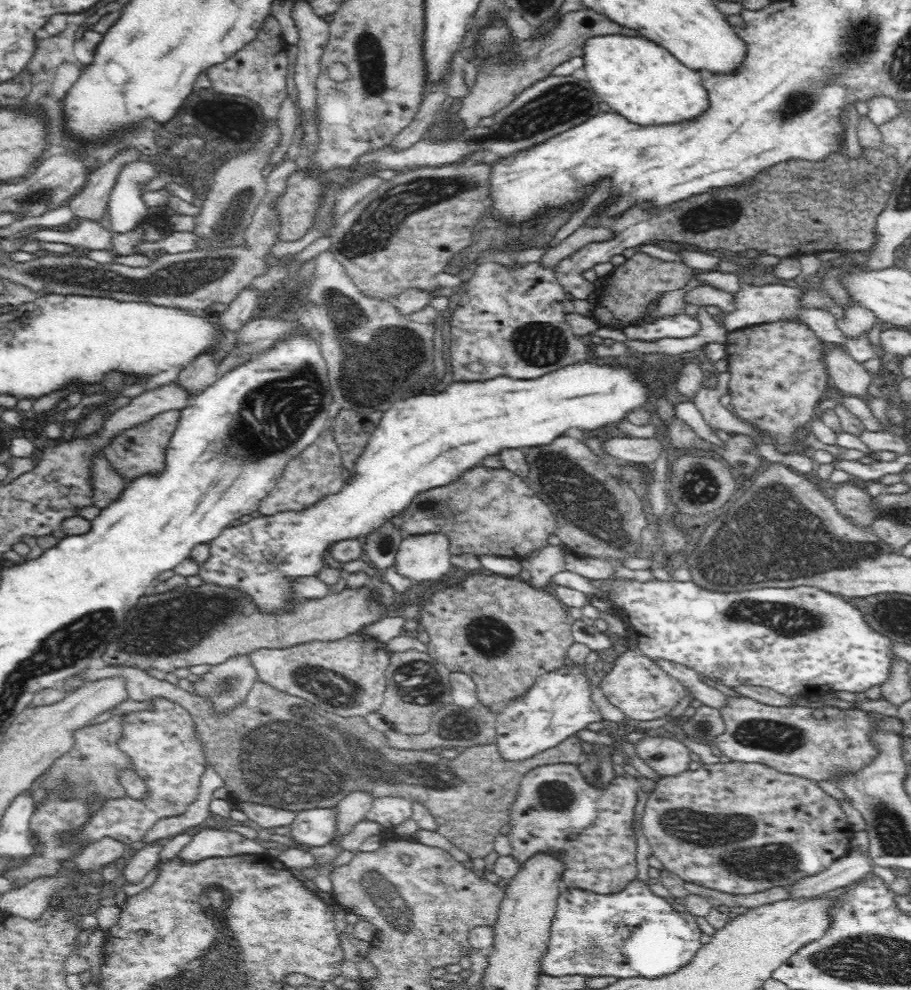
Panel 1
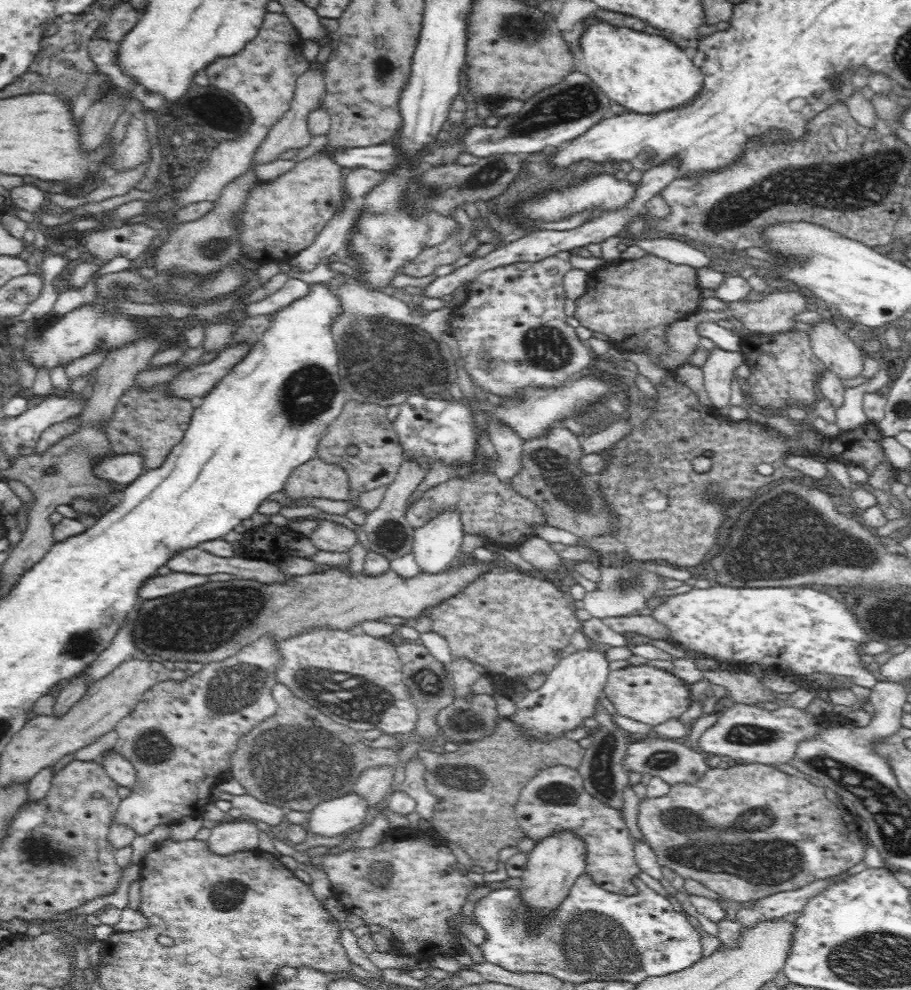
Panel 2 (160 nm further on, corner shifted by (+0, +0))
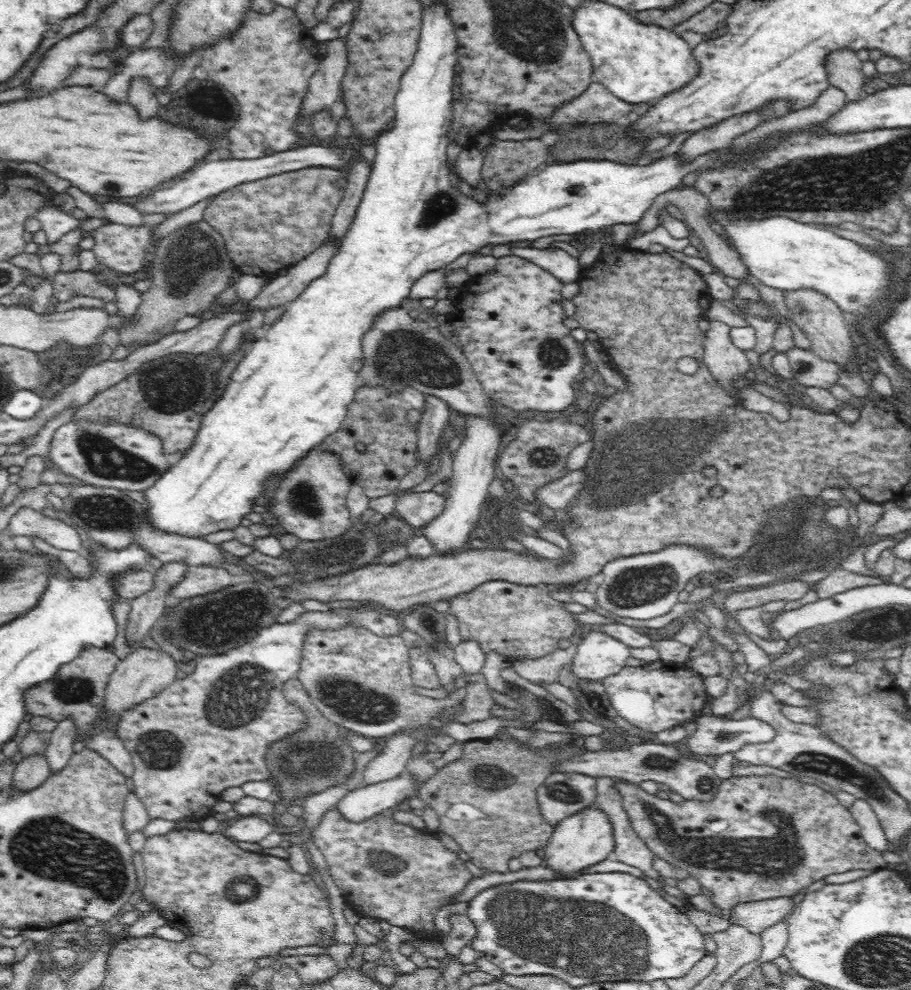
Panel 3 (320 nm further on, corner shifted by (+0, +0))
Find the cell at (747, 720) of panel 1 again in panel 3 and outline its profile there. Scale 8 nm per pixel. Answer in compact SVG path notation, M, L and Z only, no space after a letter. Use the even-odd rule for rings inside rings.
M702 714L695 722L696 730L690 733L689 737L680 745L680 748L684 752L691 752L696 758L719 757L722 754L726 754L726 752L736 752L742 746L754 744L754 742L768 742L768 740L774 738L772 725L752 716L748 716L745 719L730 719L713 714Z

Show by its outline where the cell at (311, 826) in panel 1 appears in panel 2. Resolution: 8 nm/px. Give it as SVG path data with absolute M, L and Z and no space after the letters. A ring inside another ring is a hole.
M351 791L343 796L334 797L327 799L324 802L318 804L311 810L306 817L309 817L310 822L308 822L308 827L310 831L316 835L327 836L327 837L338 837L340 834L345 834L363 822L365 822L368 810L372 806L369 806L367 798L360 797L360 794L356 794Z

